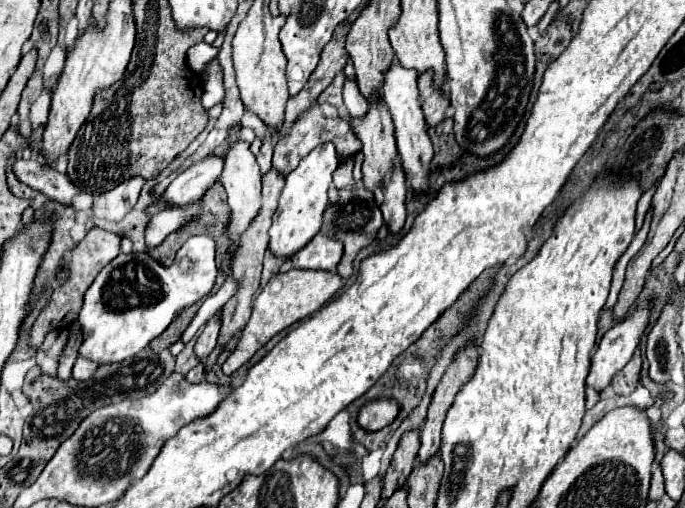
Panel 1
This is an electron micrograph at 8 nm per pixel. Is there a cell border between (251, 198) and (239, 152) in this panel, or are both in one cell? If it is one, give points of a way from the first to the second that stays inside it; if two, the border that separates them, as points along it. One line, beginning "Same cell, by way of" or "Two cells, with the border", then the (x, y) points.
Same cell, by way of (246, 175)

